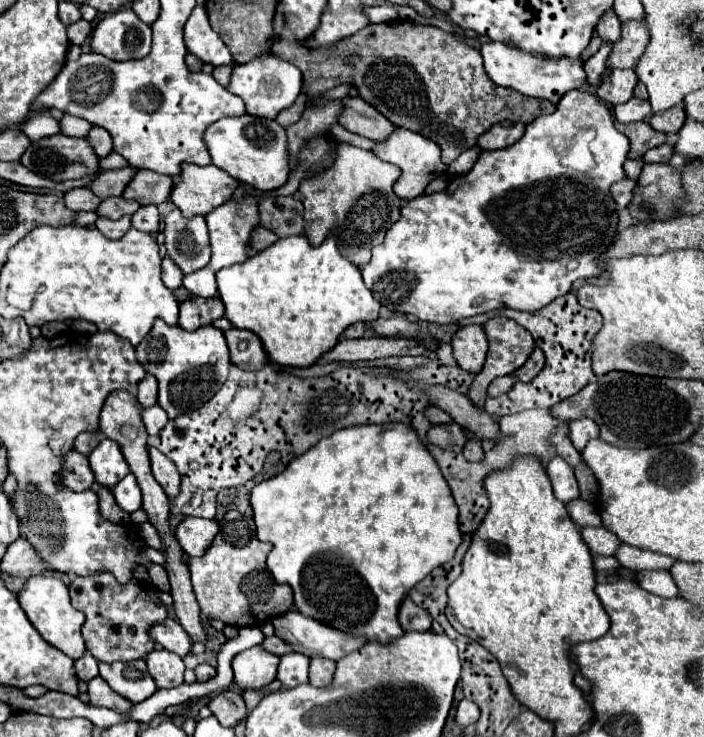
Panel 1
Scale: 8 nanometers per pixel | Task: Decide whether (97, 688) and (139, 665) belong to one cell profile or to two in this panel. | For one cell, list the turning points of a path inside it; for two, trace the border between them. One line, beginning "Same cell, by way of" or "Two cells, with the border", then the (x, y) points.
Two cells, with the border (98, 675), (109, 684), (112, 691), (117, 692), (119, 696), (123, 696), (124, 699), (129, 700), (132, 704)

